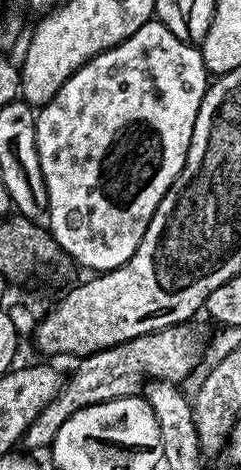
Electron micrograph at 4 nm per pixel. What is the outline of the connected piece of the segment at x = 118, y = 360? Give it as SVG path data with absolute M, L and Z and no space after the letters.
M187 322L173 324L164 330L156 330L152 334L144 334L140 338L132 338L123 344L117 344L103 352L93 352L91 356L81 357L74 368L74 373L65 379L60 394L44 406L42 413L28 426L24 444L30 448L49 449L53 445L56 434L72 414L84 410L88 406L96 406L104 402L118 400L121 396L137 396L152 380L167 380L181 385L194 372L194 367L208 352L208 333L197 328L197 323Z

